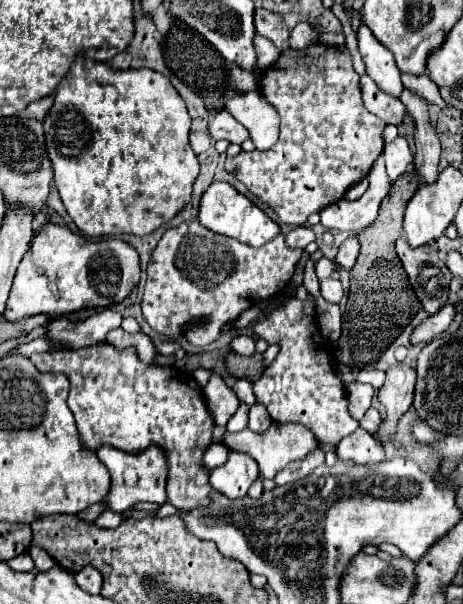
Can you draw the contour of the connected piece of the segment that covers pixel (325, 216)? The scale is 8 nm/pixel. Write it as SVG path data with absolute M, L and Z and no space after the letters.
M378 157L372 165L368 177L370 187L358 201L340 199L334 205L328 205L320 213L320 223L326 229L340 229L340 231L354 231L366 229L378 217L380 203L392 189L392 181L384 169L384 157Z

